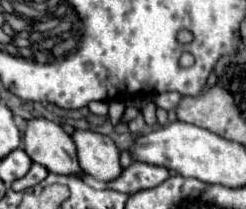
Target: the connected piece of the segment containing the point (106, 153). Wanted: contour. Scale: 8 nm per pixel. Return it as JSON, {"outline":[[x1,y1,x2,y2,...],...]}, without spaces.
{"outline":[[76,129,72,133,72,141,76,145,80,169,86,175,96,177,100,181,110,181,110,177,118,177,118,173,122,173,118,147,108,135]]}

